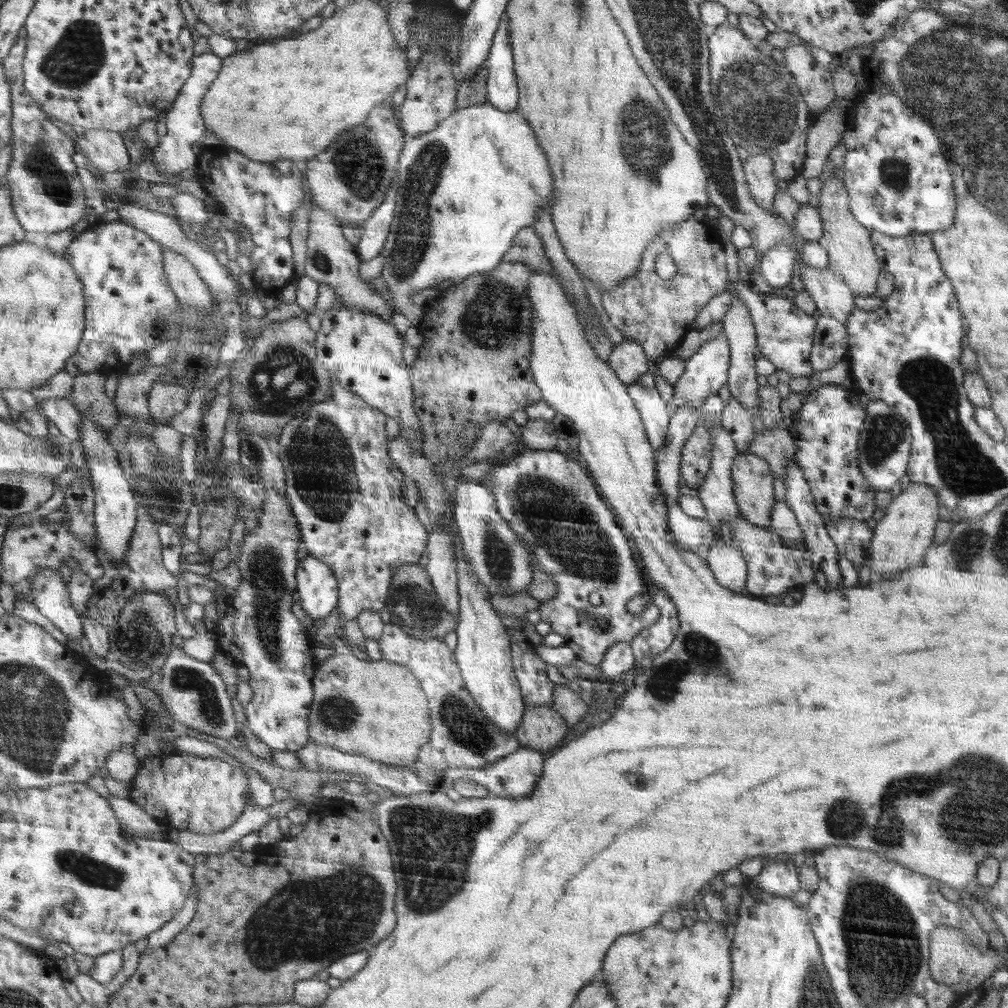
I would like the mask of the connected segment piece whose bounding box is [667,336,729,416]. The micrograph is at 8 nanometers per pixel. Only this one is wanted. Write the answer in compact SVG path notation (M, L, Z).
M717 336L711 342L705 342L693 356L685 360L685 370L671 388L671 400L667 402L667 410L671 412L671 416L683 408L693 408L695 412L699 412L701 406L707 404L707 398L715 398L717 392L727 384L727 380L729 380L729 342L725 336Z

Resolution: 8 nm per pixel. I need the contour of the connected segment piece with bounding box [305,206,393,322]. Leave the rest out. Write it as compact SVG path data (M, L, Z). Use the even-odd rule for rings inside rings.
M311 206L311 214L309 214L309 240L307 240L307 262L305 262L305 270L307 276L315 278L321 284L329 284L333 286L333 290L337 292L339 300L341 300L341 310L357 310L363 314L375 314L381 316L385 322L389 322L393 318L393 308L387 304L387 300L381 298L381 294L377 294L375 290L371 290L371 286L361 278L361 256L357 252L357 246L353 242L347 240L345 236L345 228L343 224L327 210L319 208L319 206Z

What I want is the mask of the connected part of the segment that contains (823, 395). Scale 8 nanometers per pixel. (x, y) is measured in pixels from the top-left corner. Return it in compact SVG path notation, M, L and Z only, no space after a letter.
M821 386L801 406L799 416L789 422L789 434L795 442L797 468L803 472L815 506L823 518L853 518L865 522L873 512L873 490L869 490L863 474L857 468L857 430L863 422L865 410L847 402L849 392L831 386Z

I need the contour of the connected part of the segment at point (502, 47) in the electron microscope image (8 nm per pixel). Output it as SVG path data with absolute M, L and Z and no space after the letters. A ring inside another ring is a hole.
M509 14L503 16L499 24L491 54L489 54L489 104L495 108L513 114L519 110L519 76L517 76L517 62L513 52L513 38L511 38L511 18Z

